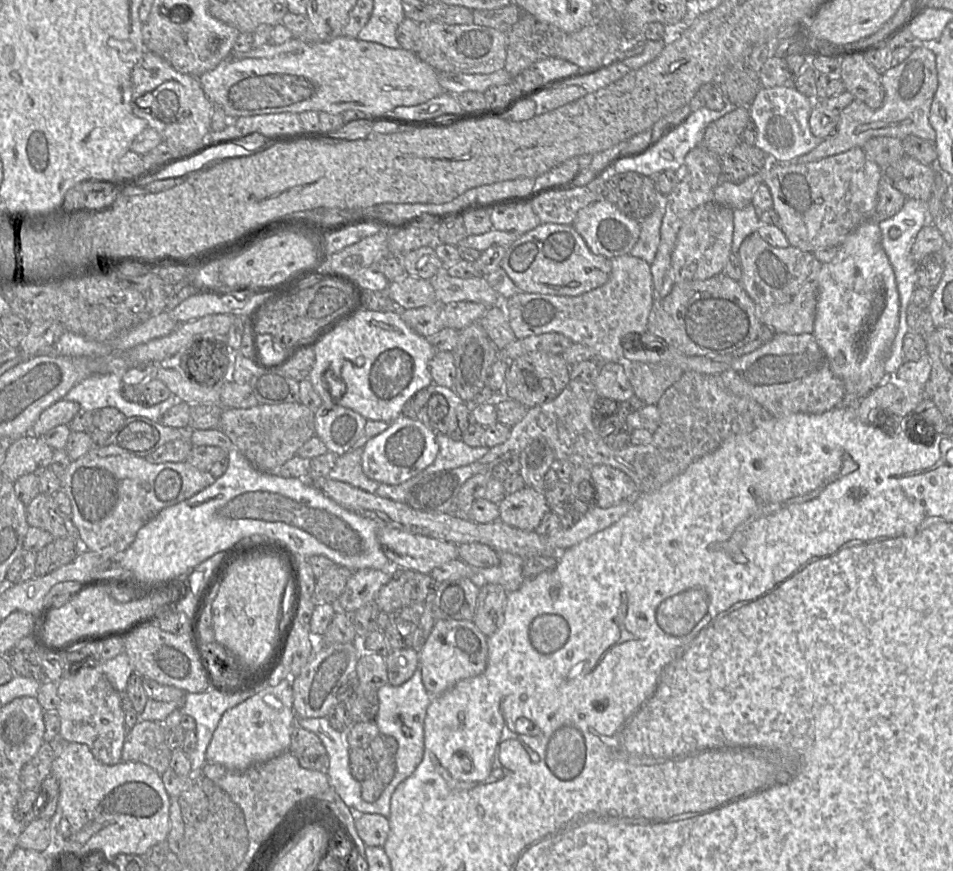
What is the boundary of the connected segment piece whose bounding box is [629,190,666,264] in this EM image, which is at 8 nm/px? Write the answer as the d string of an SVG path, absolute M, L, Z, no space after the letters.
M658 190L658 205L648 217L640 221L639 239L629 254L652 264L660 244L661 225L665 210L666 196Z

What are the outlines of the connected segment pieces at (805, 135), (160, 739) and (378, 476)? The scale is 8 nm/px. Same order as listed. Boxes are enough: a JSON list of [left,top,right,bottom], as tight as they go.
[[749,85,823,161],[121,720,171,775],[362,416,439,485]]

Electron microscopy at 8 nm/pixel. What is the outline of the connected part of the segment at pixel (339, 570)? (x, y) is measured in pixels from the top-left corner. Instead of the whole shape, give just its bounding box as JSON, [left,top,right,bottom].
[314,564,353,604]

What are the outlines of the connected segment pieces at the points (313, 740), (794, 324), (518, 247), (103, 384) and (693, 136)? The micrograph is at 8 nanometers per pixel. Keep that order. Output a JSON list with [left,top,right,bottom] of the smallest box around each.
[[287,722,327,772],[738,231,823,333],[501,223,612,296],[64,369,178,422],[614,102,737,177]]

